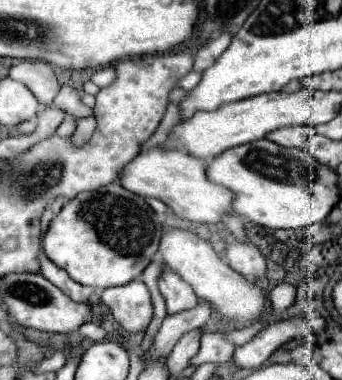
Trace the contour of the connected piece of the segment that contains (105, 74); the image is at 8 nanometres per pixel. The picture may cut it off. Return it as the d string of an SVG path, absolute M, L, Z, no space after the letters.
M106 67L106 69L100 69L92 75L92 81L98 85L98 87L108 87L116 81L116 69L114 67Z

